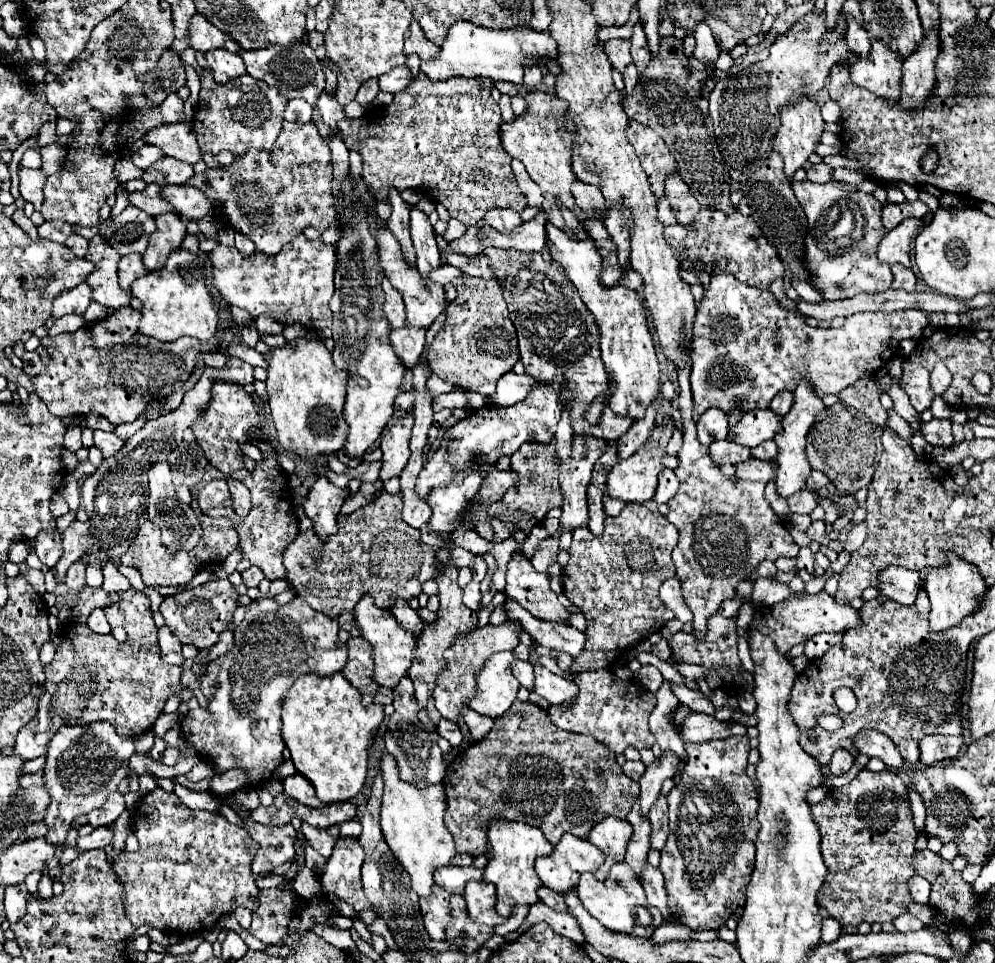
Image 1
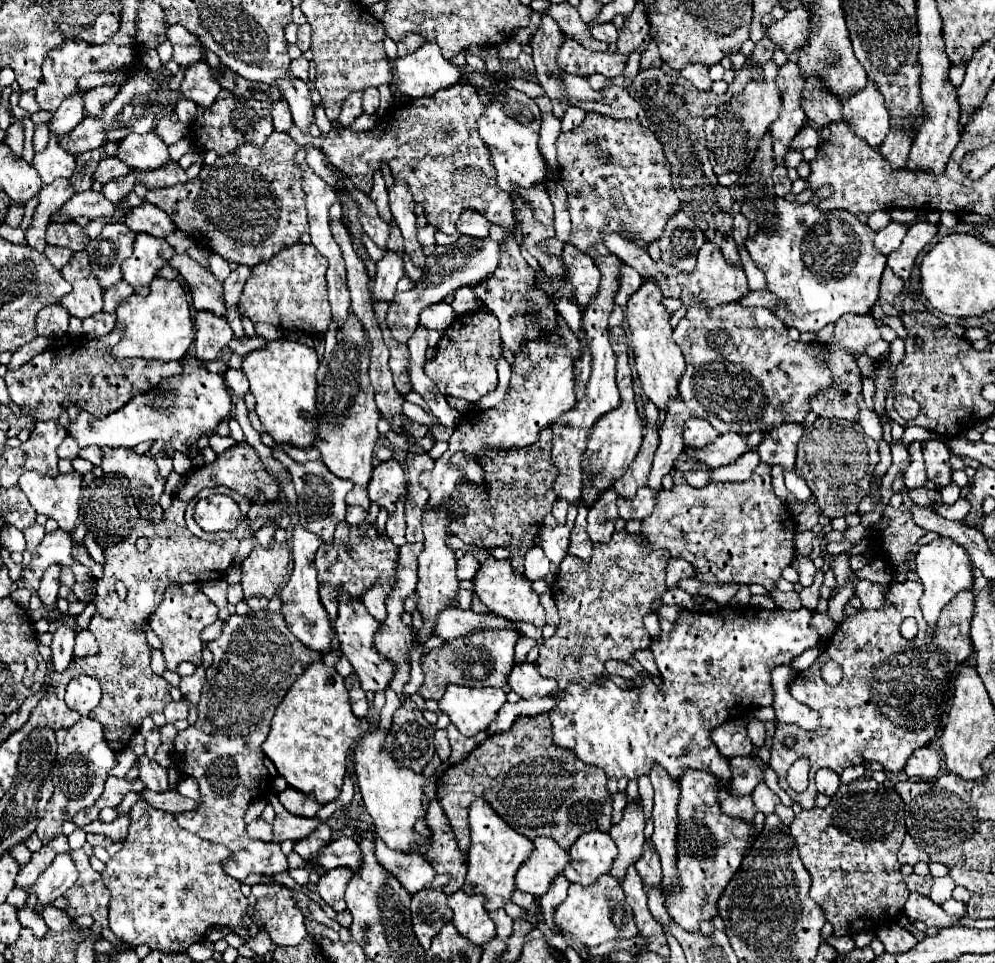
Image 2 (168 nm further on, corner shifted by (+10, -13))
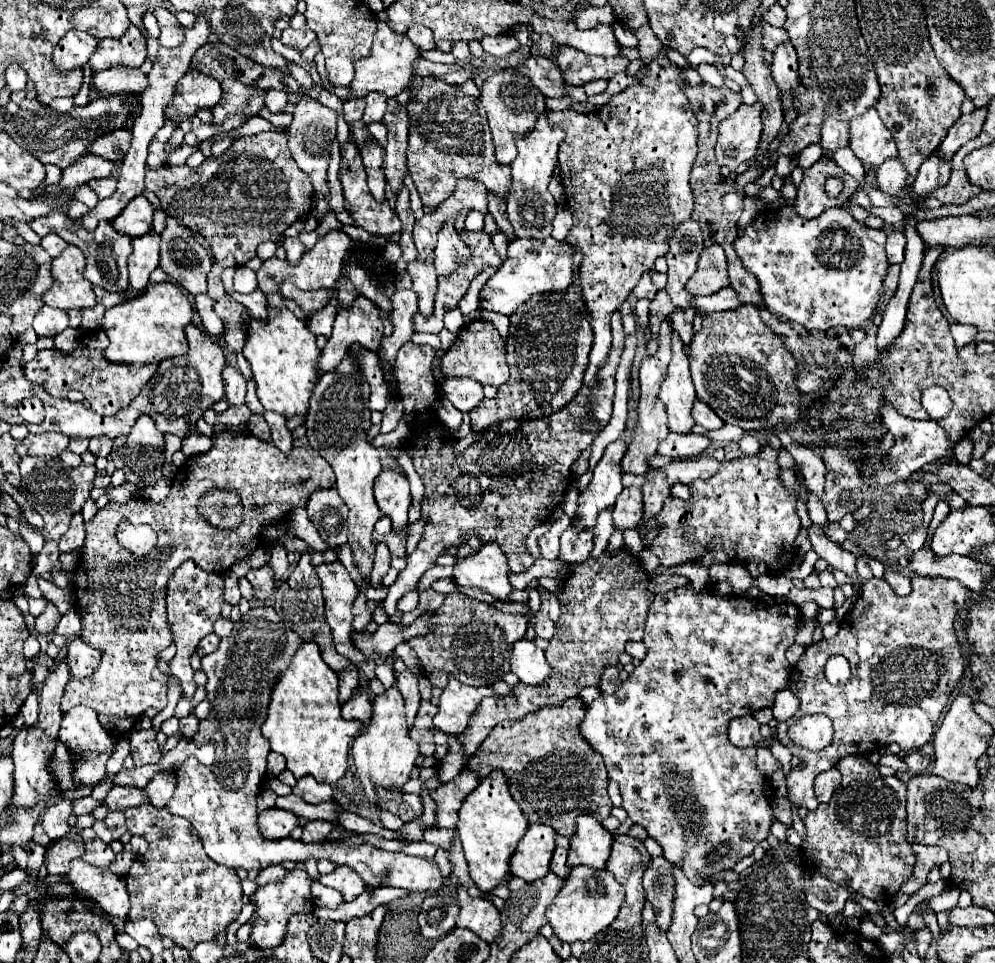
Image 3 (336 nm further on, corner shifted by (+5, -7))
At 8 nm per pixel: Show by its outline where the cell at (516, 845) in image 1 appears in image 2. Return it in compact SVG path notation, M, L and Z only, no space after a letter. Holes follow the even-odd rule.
M477 799L469 809L469 825L471 825L471 847L467 855L467 879L463 891L485 895L485 909L489 913L503 909L507 901L511 901L515 887L515 873L519 867L533 855L535 845L525 837L507 827L507 823L491 811L485 799Z

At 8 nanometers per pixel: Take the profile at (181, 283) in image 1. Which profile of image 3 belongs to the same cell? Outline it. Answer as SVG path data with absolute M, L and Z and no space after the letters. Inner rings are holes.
M174 283L148 285L146 293L138 299L124 301L104 313L102 329L106 331L110 345L104 351L104 359L112 363L160 363L164 359L184 355L188 341L184 327L192 319L192 305L188 295Z

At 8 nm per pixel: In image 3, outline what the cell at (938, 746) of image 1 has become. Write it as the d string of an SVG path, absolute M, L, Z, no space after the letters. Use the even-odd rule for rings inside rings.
M912 751L912 753L908 753L906 757L904 757L904 761L906 761L906 765L910 767L910 771L914 771L914 773L922 773L928 765L930 765L930 757L926 757L926 755L922 755L920 751Z

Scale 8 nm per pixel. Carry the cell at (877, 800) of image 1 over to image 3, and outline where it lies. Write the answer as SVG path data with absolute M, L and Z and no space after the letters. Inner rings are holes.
M848 755L848 757L840 759L834 767L842 773L842 783L840 783L840 787L838 787L836 793L832 795L830 803L818 805L818 809L808 811L808 815L804 817L804 825L806 825L808 837L806 837L806 841L802 843L802 849L800 849L802 856L806 857L803 858L805 862L803 865L814 865L816 871L820 871L826 879L836 881L838 885L842 885L844 881L850 881L850 889L860 891L860 893L862 893L864 897L868 897L868 899L882 899L882 901L888 903L888 901L892 901L892 899L896 897L896 893L900 891L900 885L912 875L912 869L914 869L914 863L916 863L916 855L914 855L912 847L906 843L906 785L904 785L898 777L884 777L884 775L880 775L878 769L876 769L876 765L872 765L864 755Z

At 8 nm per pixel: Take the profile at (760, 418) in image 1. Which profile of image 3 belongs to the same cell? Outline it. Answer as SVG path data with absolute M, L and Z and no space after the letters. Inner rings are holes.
M668 433L668 437L660 441L656 453L670 459L688 459L688 457L698 457L708 445L710 445L710 439L704 435Z

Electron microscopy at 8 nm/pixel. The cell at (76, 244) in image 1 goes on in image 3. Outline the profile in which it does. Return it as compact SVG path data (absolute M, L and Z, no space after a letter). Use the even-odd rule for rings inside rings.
M48 233L46 237L40 239L40 247L42 247L50 257L58 257L58 255L64 251L66 243L64 243L62 237L58 237L56 233Z

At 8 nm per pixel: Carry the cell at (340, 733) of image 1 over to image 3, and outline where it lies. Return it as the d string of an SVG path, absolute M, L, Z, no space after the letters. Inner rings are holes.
M304 641L298 651L294 653L288 669L278 675L276 685L272 687L272 697L266 711L266 721L262 723L260 731L270 741L272 751L280 753L288 761L288 769L294 773L296 779L304 775L312 775L320 783L336 783L346 773L346 759L348 747L352 739L360 733L360 721L344 721L340 715L338 705L338 677L336 673L322 661L320 649L312 641Z

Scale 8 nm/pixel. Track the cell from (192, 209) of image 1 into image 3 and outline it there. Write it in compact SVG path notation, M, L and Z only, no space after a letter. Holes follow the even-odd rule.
M144 195L134 197L124 211L112 219L112 225L116 225L118 233L128 233L128 237L140 237L152 229L152 205Z

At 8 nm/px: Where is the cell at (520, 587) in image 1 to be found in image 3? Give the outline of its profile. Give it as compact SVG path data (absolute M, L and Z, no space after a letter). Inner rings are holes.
M486 543L474 555L456 559L452 579L462 587L484 589L500 601L506 601L512 591L508 581L508 561L496 543Z

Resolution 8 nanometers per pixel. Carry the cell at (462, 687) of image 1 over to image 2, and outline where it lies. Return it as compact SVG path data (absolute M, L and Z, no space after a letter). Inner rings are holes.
M485 629L485 631L475 631L467 637L459 637L453 641L447 641L443 647L439 649L431 649L429 655L425 655L421 659L421 667L425 673L425 683L419 687L419 695L425 701L439 701L441 699L441 687L455 683L455 685L495 685L495 687L503 687L507 683L507 675L513 667L513 649L515 643L519 639L519 633L513 629Z

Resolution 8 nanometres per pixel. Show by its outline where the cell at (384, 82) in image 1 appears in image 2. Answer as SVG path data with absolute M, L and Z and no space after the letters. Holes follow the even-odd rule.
M369 87L363 91L363 111L365 113L375 113L379 109L379 89Z

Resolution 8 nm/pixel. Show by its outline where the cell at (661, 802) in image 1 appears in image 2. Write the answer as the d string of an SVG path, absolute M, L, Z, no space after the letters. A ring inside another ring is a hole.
M647 841L643 845L643 853L641 853L641 859L635 863L639 875L643 877L643 885L649 887L649 885L659 885L661 879L663 879L663 873L661 873L661 863L659 863L659 855L655 855L655 849L651 847L651 841Z

